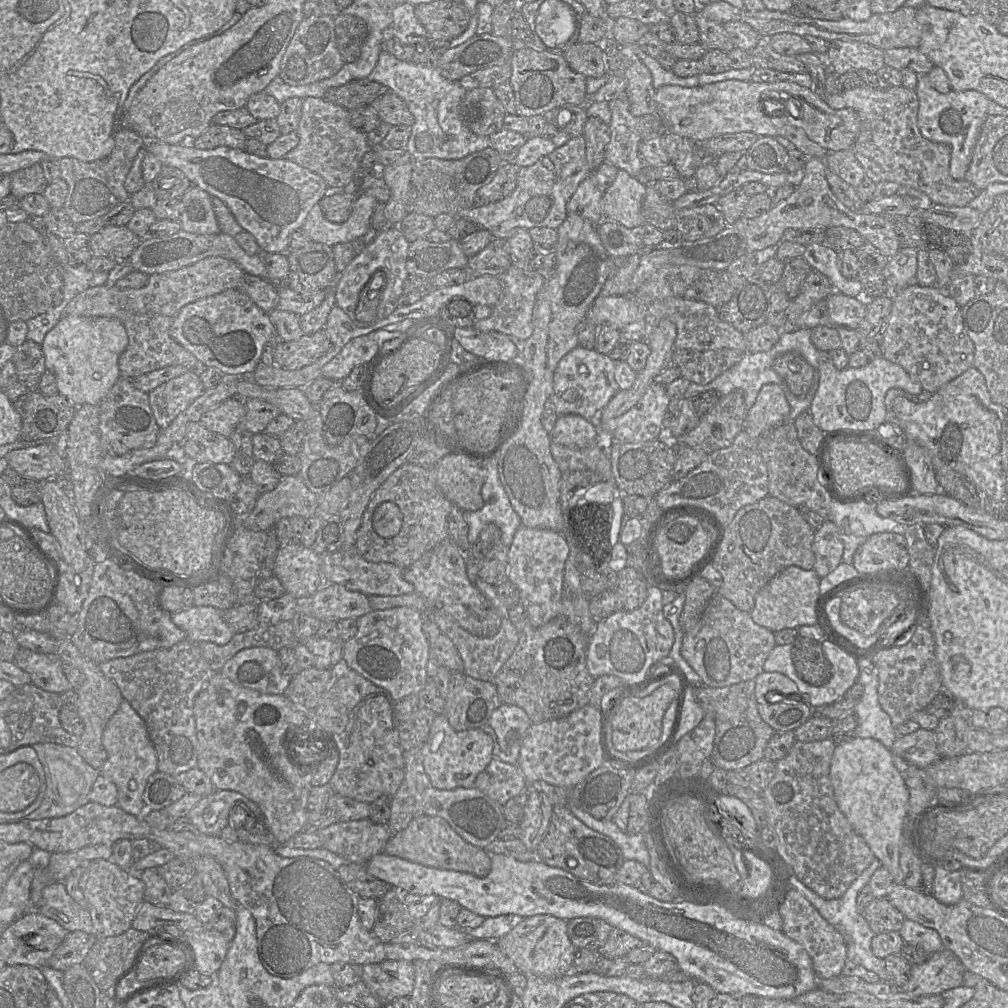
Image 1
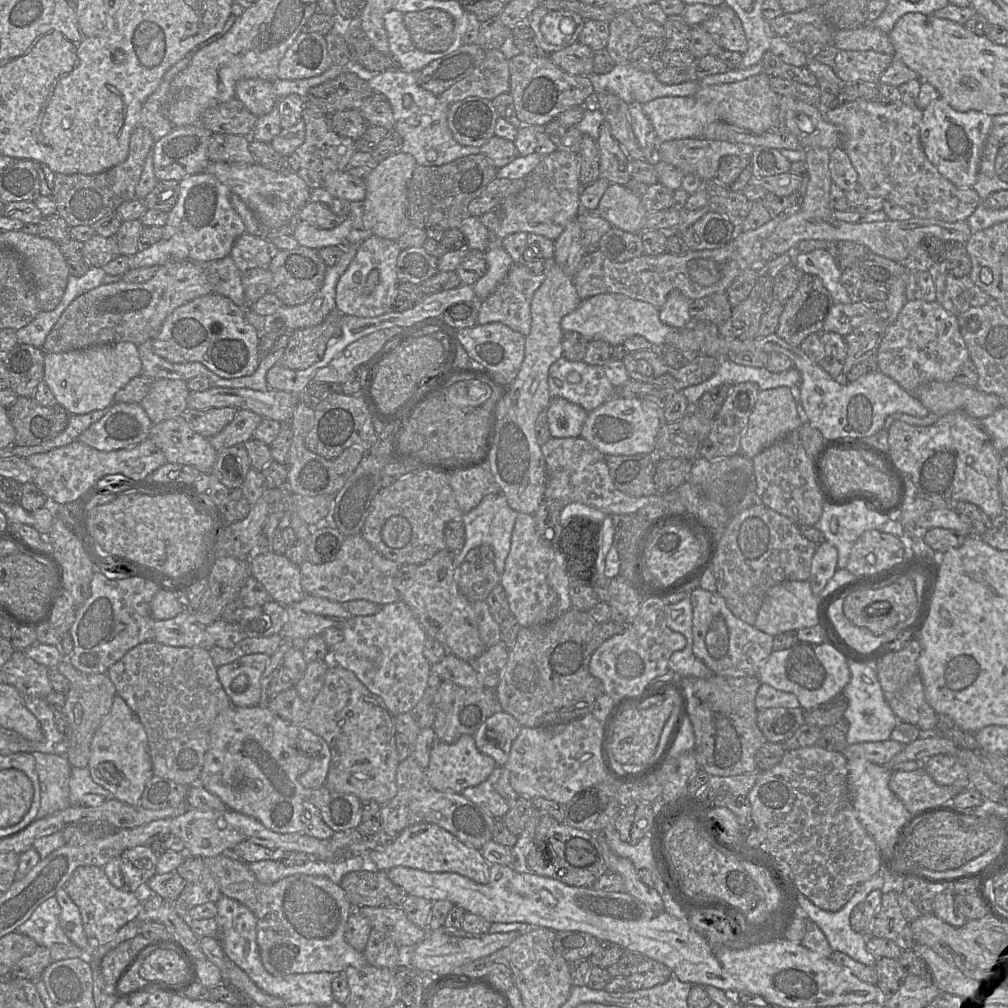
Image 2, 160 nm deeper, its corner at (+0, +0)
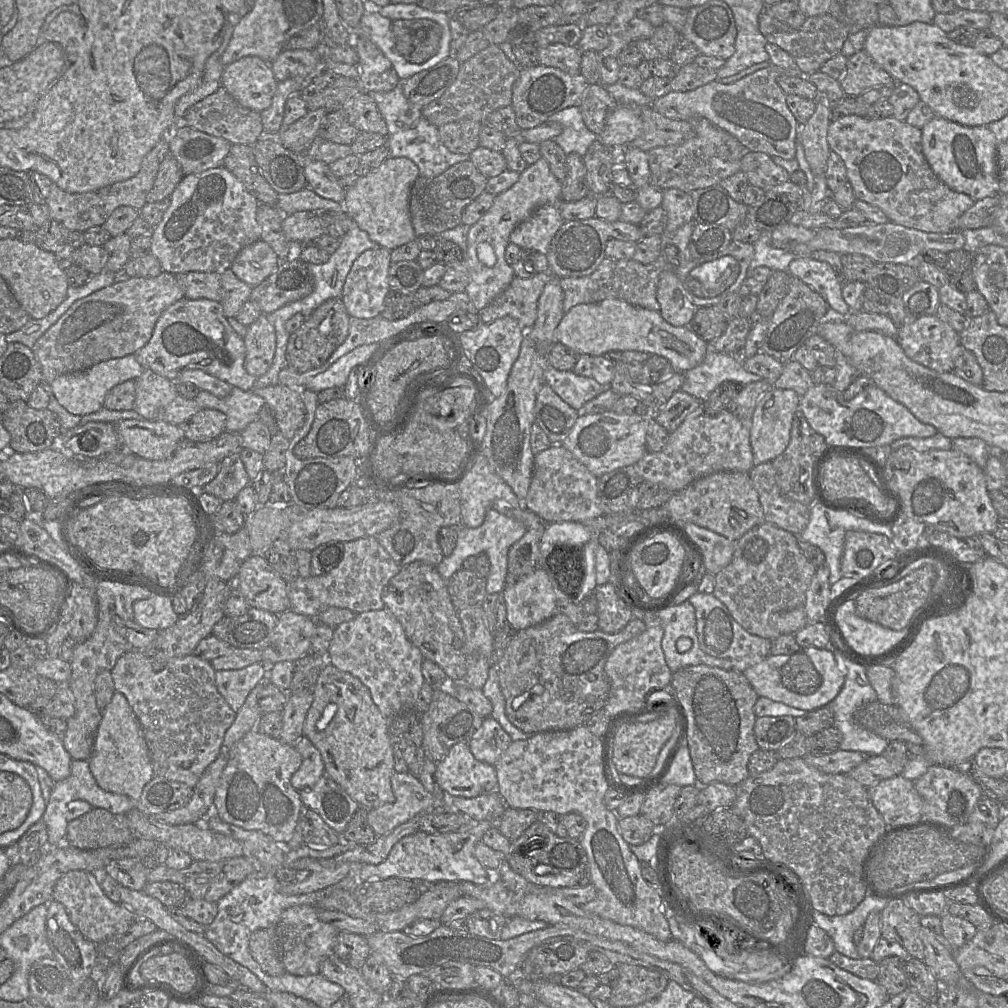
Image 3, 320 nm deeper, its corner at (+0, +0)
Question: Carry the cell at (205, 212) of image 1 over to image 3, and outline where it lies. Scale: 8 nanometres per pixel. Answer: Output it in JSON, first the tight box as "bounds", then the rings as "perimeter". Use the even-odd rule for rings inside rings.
{"bounds":[150,166,261,274],"perimeter":[[[223,166],[185,175],[169,197],[169,206],[161,221],[150,232],[150,253],[159,260],[163,271],[172,274],[223,272],[241,249],[260,239],[261,227],[256,220],[258,204],[257,199]]]}

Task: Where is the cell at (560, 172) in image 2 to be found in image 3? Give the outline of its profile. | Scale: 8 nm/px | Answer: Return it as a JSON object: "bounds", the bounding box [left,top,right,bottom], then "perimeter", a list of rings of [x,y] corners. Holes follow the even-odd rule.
{"bounds":[509,204,564,255],"perimeter":[[[559,204],[541,206],[512,231],[509,239],[523,251],[547,255],[553,238],[564,223]]]}

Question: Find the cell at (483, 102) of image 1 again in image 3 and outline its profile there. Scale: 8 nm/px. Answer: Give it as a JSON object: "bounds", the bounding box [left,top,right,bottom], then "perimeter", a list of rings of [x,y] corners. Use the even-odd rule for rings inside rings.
{"bounds":[438,119,484,155],"perimeter":[[[462,119],[438,128],[439,139],[453,153],[470,155],[479,147],[479,134],[484,123]]]}

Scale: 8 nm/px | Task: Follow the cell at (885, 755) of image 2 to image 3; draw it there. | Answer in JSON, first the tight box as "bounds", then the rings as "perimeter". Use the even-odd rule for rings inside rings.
{"bounds":[804,749,866,774],"perimeter":[[[838,749],[825,755],[814,755],[808,753],[804,760],[811,766],[827,774],[847,774],[861,764],[866,754],[859,751]]]}

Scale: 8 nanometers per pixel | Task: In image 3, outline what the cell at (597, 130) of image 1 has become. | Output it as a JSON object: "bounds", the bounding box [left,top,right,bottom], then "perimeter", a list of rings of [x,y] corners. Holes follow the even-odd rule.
{"bounds":[561,153,590,201],"perimeter":[[[577,153],[567,155],[567,174],[561,183],[562,201],[579,201],[590,195],[587,170],[583,157]]]}

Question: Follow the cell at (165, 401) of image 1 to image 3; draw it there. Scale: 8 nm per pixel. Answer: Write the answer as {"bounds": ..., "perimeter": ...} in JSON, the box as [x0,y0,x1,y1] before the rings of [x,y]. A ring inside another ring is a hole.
{"bounds":[133,369,177,420],"perimeter":[[[151,369],[134,379],[136,397],[133,410],[146,420],[160,418],[161,411],[177,396],[177,384]]]}

